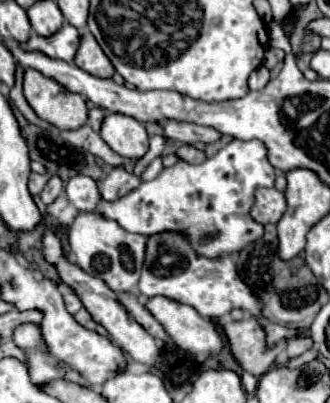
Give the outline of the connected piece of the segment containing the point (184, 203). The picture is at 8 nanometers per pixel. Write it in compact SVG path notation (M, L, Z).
M232 140L214 158L192 166L180 160L172 168L164 168L160 176L142 182L132 194L120 202L100 202L96 212L116 220L124 230L134 234L158 234L160 230L186 232L194 250L206 258L240 252L264 232L264 226L250 218L254 190L258 186L274 186L274 168L266 158L264 144L256 140Z

